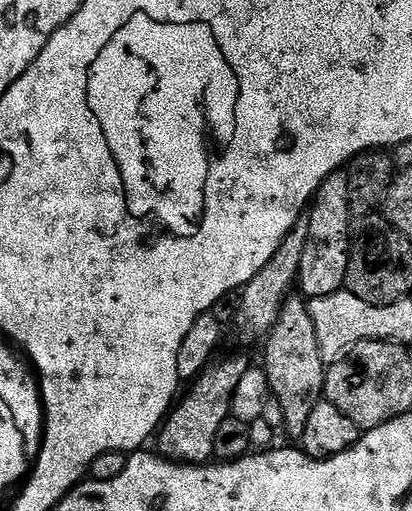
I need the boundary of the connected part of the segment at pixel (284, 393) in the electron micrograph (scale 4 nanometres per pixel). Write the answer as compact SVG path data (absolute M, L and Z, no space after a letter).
M292 297L285 301L271 334L266 336L266 343L265 370L271 386L271 395L277 401L277 405L281 405L282 430L288 431L295 441L302 440L305 424L313 413L313 405L317 405L324 398L323 383L327 379L327 367L319 352L317 329L313 329L311 324L311 313L306 298Z

